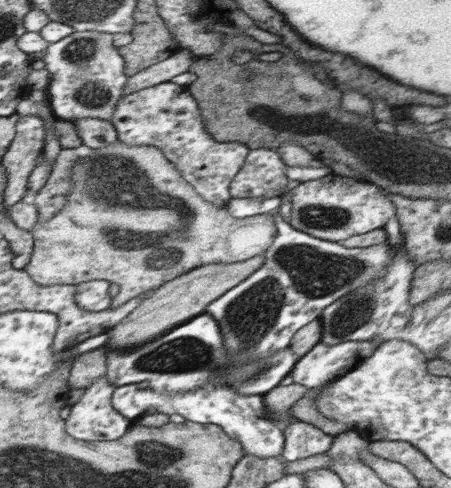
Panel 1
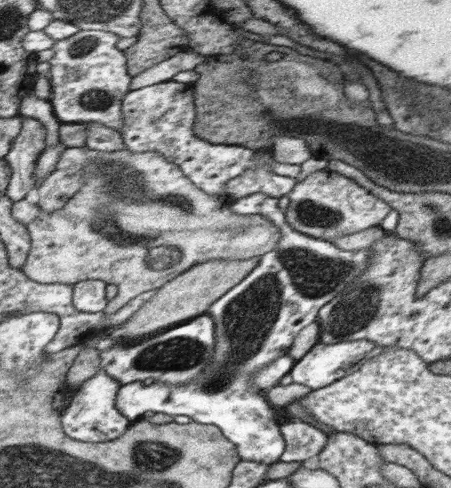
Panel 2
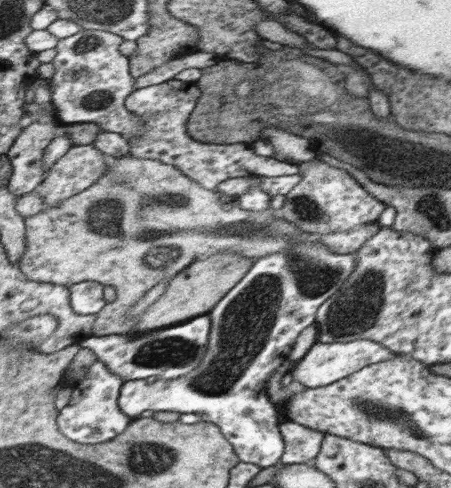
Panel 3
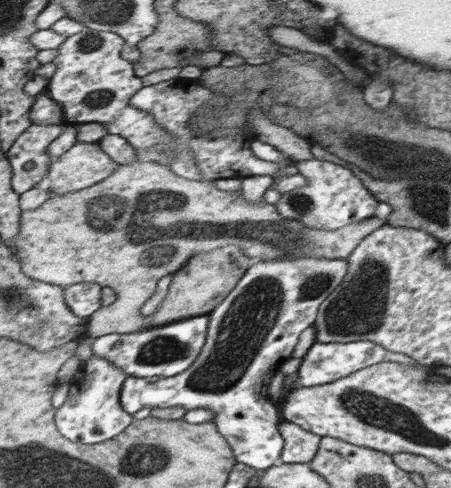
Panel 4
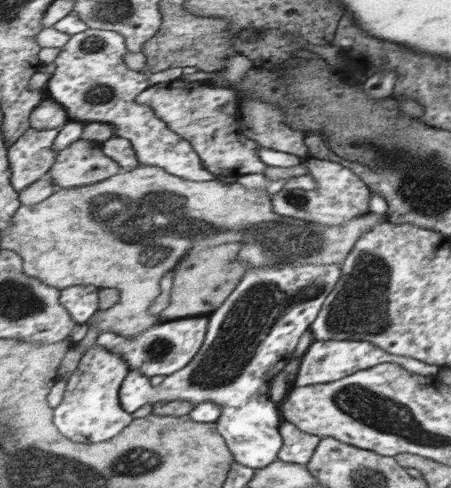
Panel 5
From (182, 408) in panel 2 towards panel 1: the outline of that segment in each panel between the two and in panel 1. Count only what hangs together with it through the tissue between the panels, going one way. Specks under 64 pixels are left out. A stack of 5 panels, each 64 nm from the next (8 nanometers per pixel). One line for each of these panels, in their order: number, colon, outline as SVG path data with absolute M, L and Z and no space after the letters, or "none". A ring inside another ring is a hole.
1: M255 196L251 200L233 200L233 204L229 206L229 212L235 218L249 218L259 214L273 216L277 236L263 252L263 264L251 276L247 276L243 282L239 282L207 306L207 314L219 320L219 332L225 346L225 366L219 366L205 384L187 392L153 392L151 388L137 388L137 384L115 388L111 396L111 406L123 418L133 422L147 410L155 410L155 414L183 416L185 422L221 426L229 438L241 444L243 456L255 456L263 460L275 458L283 452L283 430L275 428L273 422L267 420L269 412L263 404L263 396L239 394L227 382L229 372L241 368L243 364L267 360L283 348L289 348L295 332L305 328L313 320L319 320L321 312L329 304L353 294L375 276L381 276L383 268L389 262L389 248L385 244L371 248L345 248L339 242L313 238L283 222L283 218L279 216L279 204L281 198Z

